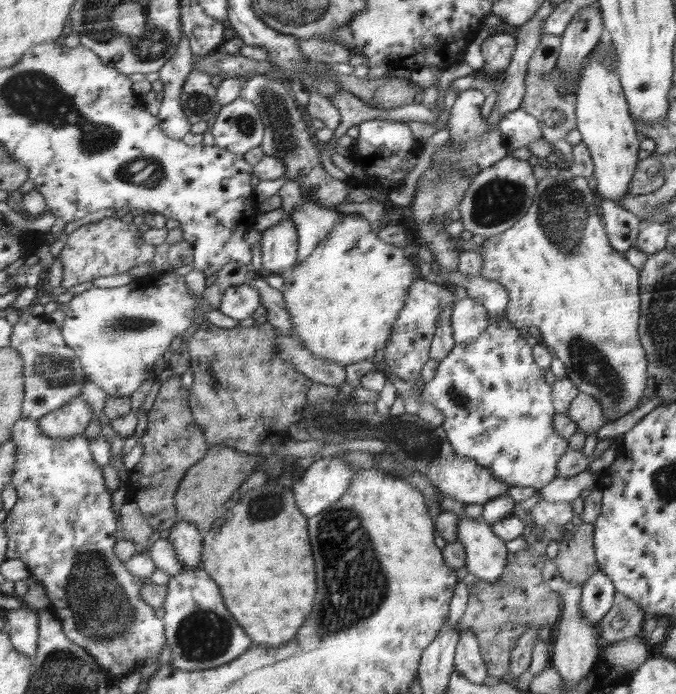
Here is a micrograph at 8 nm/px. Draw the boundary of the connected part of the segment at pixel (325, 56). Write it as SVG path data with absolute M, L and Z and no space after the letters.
M295 37L300 47L300 52L306 58L318 63L344 62L348 63L350 52L340 44L323 38L298 38Z

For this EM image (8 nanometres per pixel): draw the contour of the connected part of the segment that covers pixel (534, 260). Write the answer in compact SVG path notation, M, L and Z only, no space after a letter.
M550 173L545 175L545 178L539 180L538 189L535 193L535 198L531 204L531 208L528 212L512 225L510 229L504 231L498 236L492 236L486 238L486 240L480 245L482 249L480 254L483 257L484 264L482 265L482 271L480 276L486 278L486 280L494 280L498 282L500 286L508 290L508 307L506 307L506 318L512 327L516 329L527 330L529 327L538 327L541 337L539 341L544 344L549 351L558 359L564 363L566 369L566 377L571 379L573 383L578 387L579 392L589 394L592 398L595 398L598 402L602 403L604 408L604 418L608 419L608 423L626 416L632 410L638 408L641 404L641 398L645 394L645 390L648 389L648 368L647 354L644 351L642 343L639 339L639 319L638 319L638 272L632 264L626 262L626 258L622 256L618 250L615 250L611 246L610 236L604 234L604 227L600 216L598 216L598 210L596 210L596 202L594 202L594 194L592 190L588 188L588 184L582 180L582 184L560 184L561 180L548 180Z

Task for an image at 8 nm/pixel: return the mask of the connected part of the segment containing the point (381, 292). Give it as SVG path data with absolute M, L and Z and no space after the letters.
M348 208L344 213L345 215L339 218L339 224L336 224L335 228L324 237L324 240L319 242L319 246L317 246L311 256L293 270L292 277L285 280L282 298L284 298L284 306L286 306L288 314L290 314L292 330L295 330L299 334L298 339L301 340L303 346L312 356L324 360L332 360L333 362L338 362L346 366L359 361L372 360L380 350L383 350L387 346L384 342L386 342L388 338L391 338L396 319L399 318L400 311L404 308L404 301L406 301L408 296L408 287L412 286L412 280L414 280L416 276L414 276L414 264L412 264L412 260L410 260L410 250L395 247L379 239L377 235L372 232L371 223L352 208Z

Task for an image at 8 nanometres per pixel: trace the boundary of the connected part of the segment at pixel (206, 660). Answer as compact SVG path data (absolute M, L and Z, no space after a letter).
M196 566L190 570L184 569L170 577L163 607L163 619L167 623L168 644L172 656L171 668L187 671L216 668L234 661L235 658L242 656L252 646L253 640L250 640L250 635L239 625L231 611L227 609L219 583L204 569Z

